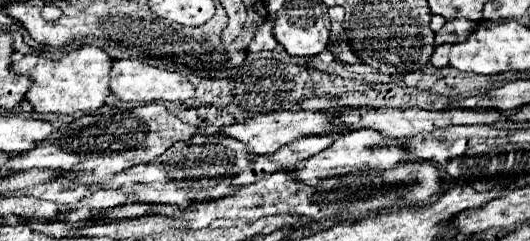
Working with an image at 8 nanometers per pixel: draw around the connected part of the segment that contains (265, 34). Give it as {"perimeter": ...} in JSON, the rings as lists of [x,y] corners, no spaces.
{"perimeter":[[[273,18],[267,20],[265,24],[259,26],[253,42],[249,44],[249,52],[261,52],[261,50],[269,50],[269,52],[283,52],[283,48],[279,46],[279,42],[275,40],[275,36],[271,34],[271,28],[273,28]]]}

